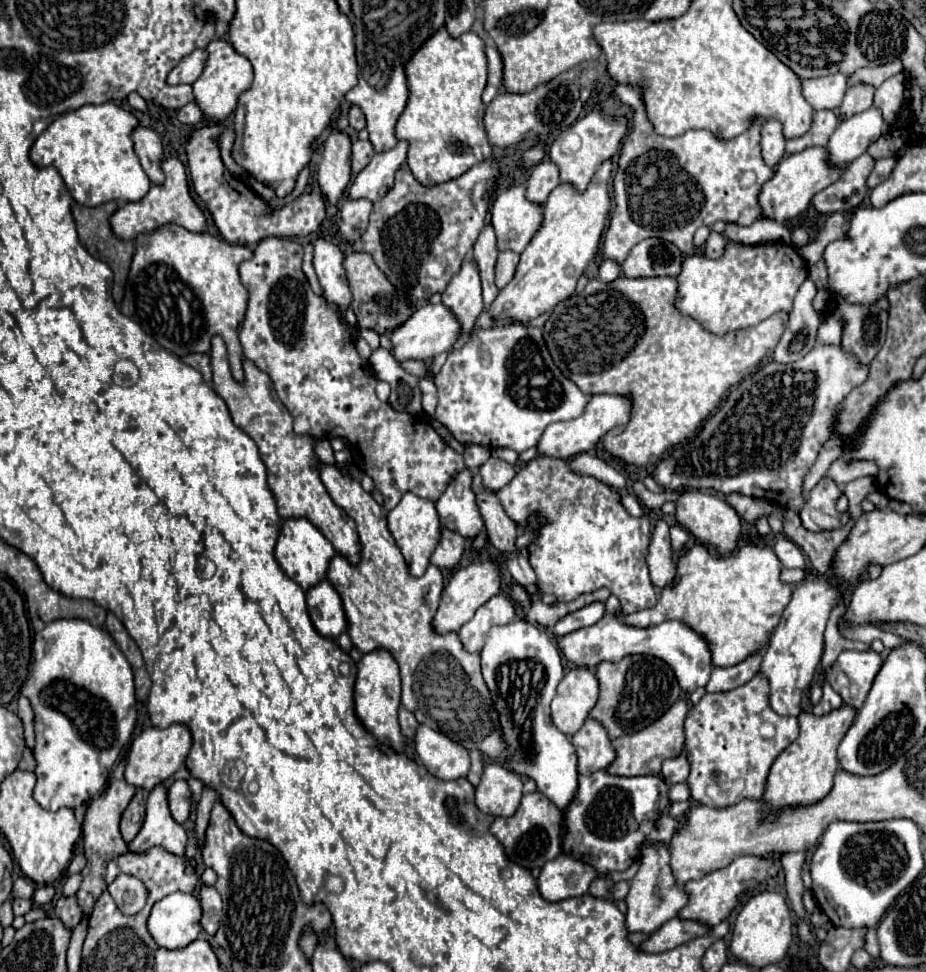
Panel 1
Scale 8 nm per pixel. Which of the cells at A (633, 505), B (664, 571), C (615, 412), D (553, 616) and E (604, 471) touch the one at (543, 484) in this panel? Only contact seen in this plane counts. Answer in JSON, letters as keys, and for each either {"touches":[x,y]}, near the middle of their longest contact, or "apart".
{"A":{"touches":[627,509]},"B":{"touches":[646,561]},"C":{"touches":[553,457]},"D":{"touches":[586,593]},"E":{"touches":[592,477]}}

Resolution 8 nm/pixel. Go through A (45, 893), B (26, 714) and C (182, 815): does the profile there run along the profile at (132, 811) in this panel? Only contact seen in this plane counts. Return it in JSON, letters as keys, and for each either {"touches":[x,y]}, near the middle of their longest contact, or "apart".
{"A":"apart","B":"apart","C":"apart"}

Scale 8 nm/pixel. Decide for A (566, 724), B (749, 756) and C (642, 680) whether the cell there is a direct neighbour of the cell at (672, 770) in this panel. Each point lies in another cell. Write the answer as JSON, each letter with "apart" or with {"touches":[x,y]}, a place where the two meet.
{"A":"apart","B":{"touches":[689,764]},"C":"apart"}

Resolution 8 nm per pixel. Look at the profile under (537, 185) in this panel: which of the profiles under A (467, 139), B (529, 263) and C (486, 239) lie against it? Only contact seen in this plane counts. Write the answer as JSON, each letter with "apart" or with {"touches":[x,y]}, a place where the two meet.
{"A":"apart","B":{"touches":[551,191]},"C":"apart"}

